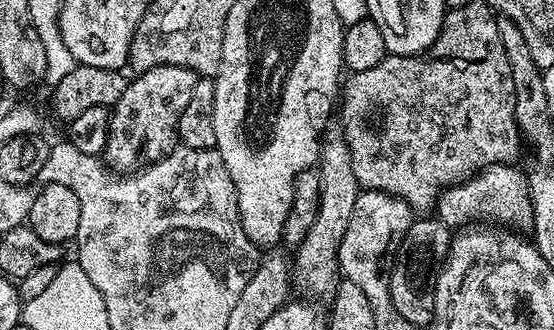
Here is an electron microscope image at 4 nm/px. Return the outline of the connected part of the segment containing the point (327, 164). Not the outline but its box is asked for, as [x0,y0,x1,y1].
[294,134,360,296]

